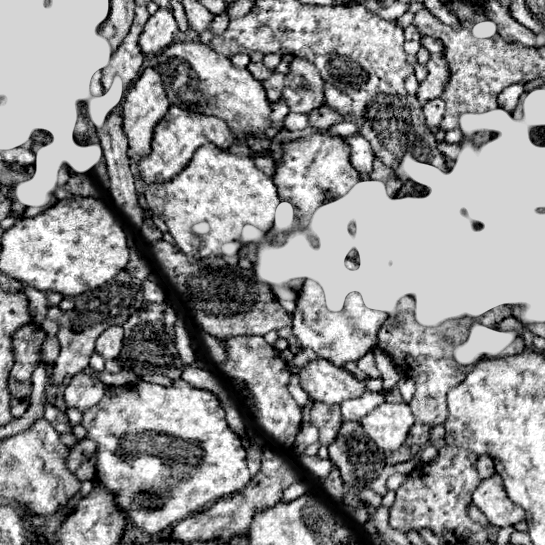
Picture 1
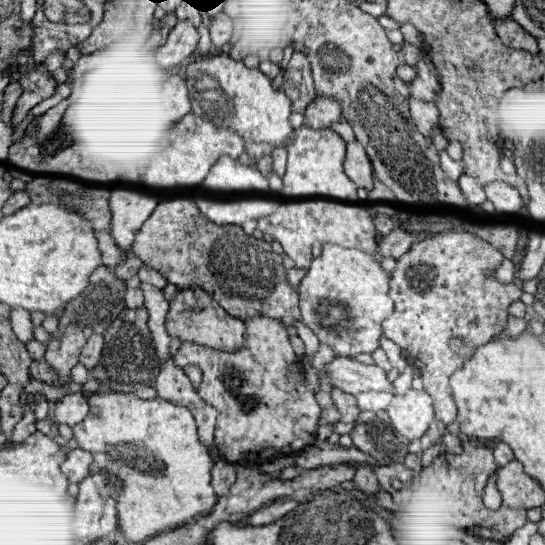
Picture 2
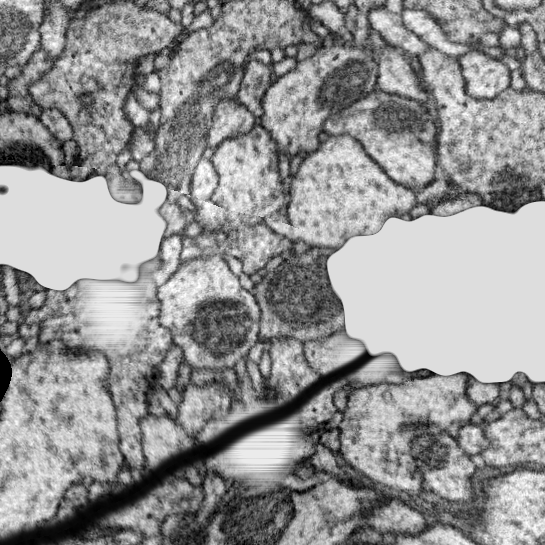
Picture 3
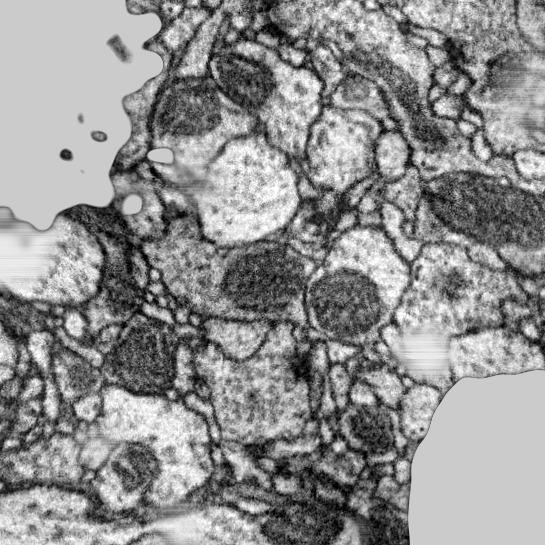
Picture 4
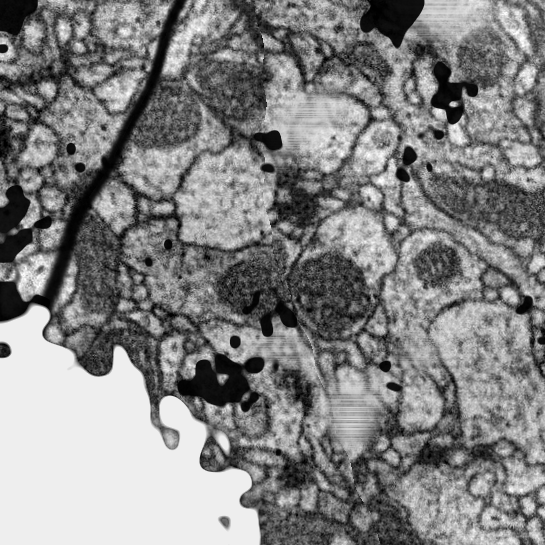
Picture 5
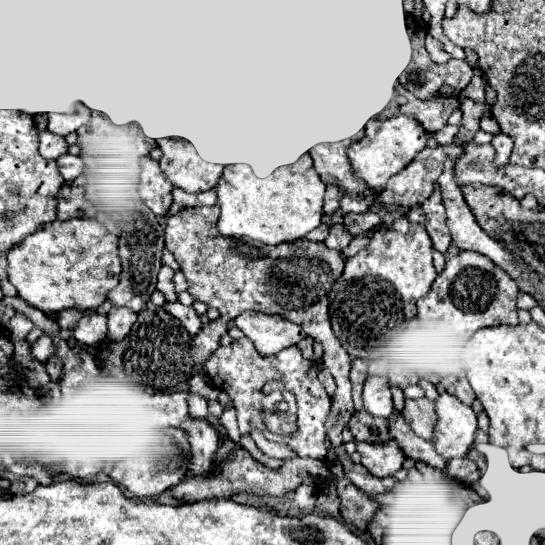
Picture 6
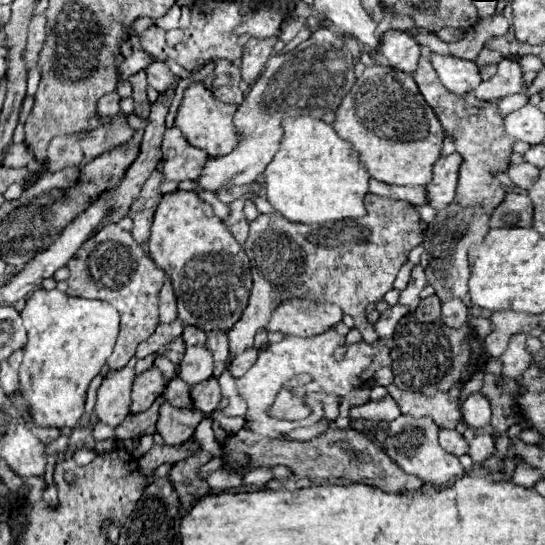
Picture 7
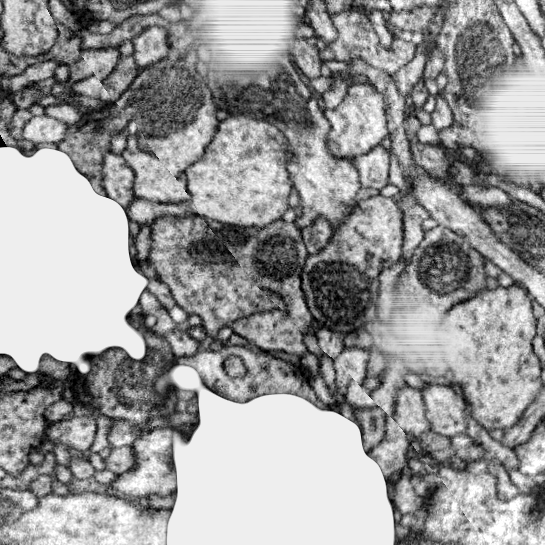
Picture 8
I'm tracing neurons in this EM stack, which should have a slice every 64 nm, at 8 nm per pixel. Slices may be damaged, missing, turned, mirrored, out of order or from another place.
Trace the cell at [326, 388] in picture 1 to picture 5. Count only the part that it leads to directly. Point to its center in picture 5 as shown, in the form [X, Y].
[380, 381]

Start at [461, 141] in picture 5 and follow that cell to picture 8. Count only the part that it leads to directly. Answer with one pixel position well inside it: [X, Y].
[442, 118]

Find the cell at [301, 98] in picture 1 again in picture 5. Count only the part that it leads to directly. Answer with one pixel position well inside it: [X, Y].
[307, 49]

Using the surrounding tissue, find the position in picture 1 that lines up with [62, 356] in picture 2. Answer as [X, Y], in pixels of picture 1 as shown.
[79, 338]

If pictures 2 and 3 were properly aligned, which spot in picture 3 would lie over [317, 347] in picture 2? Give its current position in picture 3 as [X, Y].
[246, 362]

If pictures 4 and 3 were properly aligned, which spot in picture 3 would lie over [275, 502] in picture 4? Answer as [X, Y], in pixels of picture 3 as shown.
[284, 481]

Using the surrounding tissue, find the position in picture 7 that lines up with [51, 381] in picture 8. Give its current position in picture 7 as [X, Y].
[506, 349]

